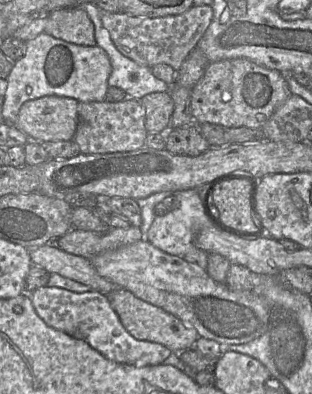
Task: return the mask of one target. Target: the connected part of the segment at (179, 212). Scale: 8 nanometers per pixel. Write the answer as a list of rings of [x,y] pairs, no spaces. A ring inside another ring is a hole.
[[[188,189],[175,193],[154,193],[146,198],[136,200],[136,202],[142,216],[142,224],[140,226],[142,239],[148,240],[153,246],[170,255],[183,258],[195,246],[195,238],[199,231],[212,225],[205,215],[202,200],[196,189]],[[169,196],[177,198],[178,206],[165,215],[156,216],[156,205]]]

